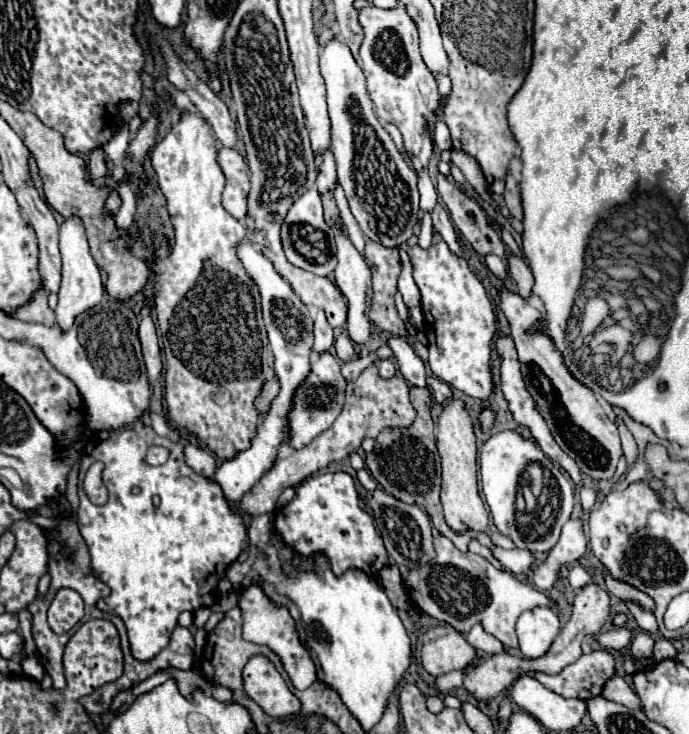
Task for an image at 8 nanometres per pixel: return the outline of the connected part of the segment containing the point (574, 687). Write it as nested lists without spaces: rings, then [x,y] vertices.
[[[592,651],[590,655],[582,655],[576,663],[568,665],[564,671],[556,673],[556,675],[544,675],[544,673],[536,673],[534,677],[548,687],[550,691],[564,695],[564,697],[578,697],[578,699],[590,699],[602,693],[604,683],[614,675],[614,657],[608,651]]]

